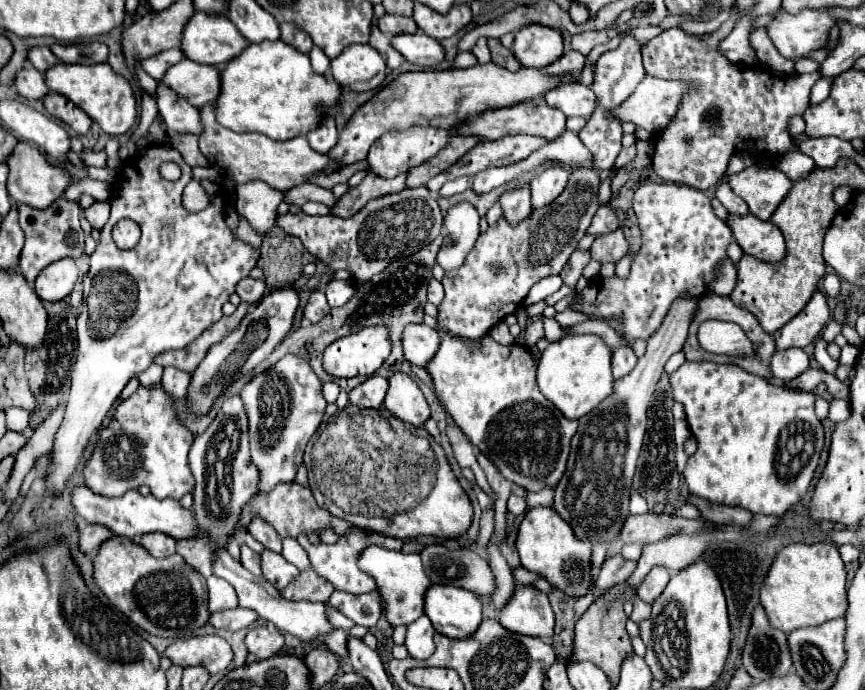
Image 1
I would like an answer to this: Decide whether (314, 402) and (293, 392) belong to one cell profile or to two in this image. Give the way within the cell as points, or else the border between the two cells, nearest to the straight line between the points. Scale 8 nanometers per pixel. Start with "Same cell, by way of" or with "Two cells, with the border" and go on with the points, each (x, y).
Same cell, by way of (312, 402)

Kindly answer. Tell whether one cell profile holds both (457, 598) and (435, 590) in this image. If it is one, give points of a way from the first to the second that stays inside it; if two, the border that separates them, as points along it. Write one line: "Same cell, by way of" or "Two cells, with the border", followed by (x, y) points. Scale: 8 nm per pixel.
Same cell, by way of (449, 604)

